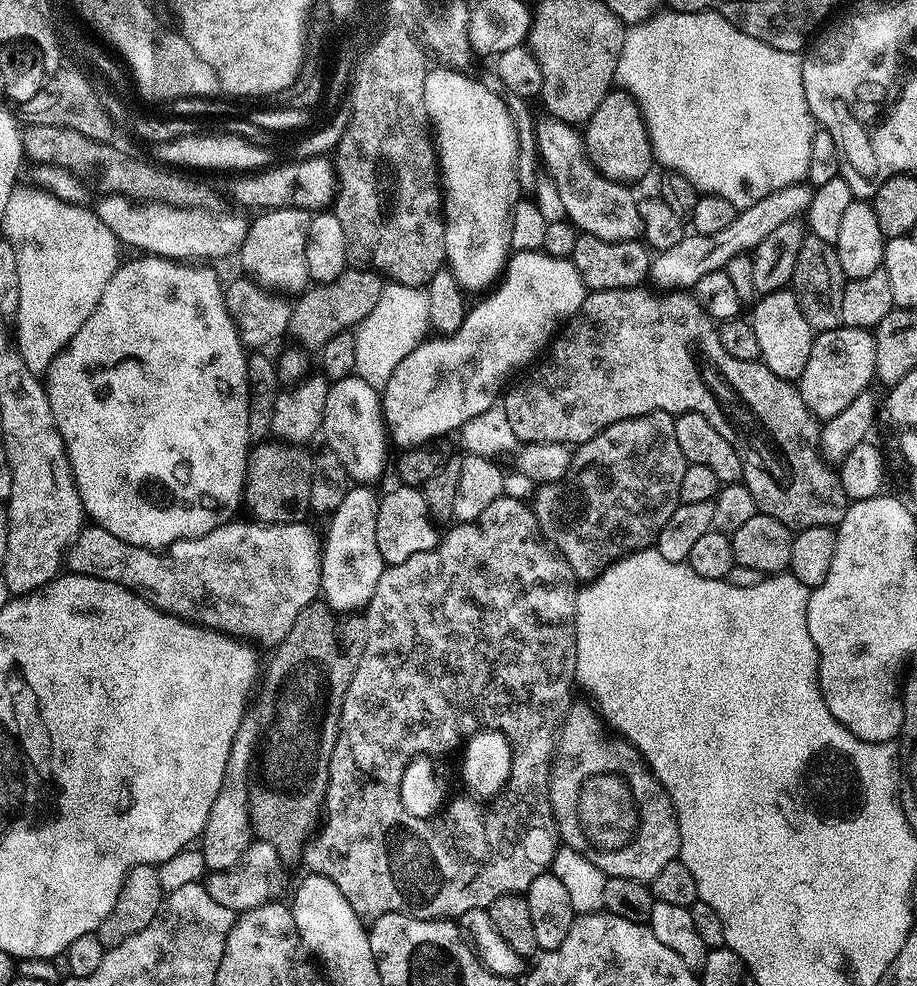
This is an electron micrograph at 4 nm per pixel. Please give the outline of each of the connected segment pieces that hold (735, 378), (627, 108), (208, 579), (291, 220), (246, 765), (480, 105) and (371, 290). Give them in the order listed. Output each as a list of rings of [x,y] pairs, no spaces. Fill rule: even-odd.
[[[641,286],[639,288],[602,288],[589,291],[588,297],[582,302],[580,311],[559,329],[558,335],[551,341],[546,355],[527,373],[529,376],[521,384],[513,383],[503,393],[502,403],[506,410],[507,421],[510,422],[510,428],[517,441],[535,444],[545,440],[551,444],[579,446],[597,436],[606,426],[610,426],[614,422],[622,422],[626,418],[641,416],[647,412],[702,414],[702,418],[706,418],[706,422],[710,422],[710,426],[714,426],[714,430],[718,430],[718,434],[722,434],[722,438],[726,438],[726,442],[736,440],[736,444],[740,444],[740,448],[744,448],[744,452],[748,452],[748,456],[768,456],[767,469],[771,476],[744,476],[742,481],[750,490],[750,494],[754,494],[756,507],[763,515],[778,518],[778,522],[782,522],[793,530],[810,526],[826,526],[827,528],[839,526],[850,501],[846,490],[842,490],[839,471],[835,467],[825,464],[824,457],[820,454],[820,424],[806,406],[806,402],[802,402],[799,387],[793,381],[778,378],[778,374],[774,374],[774,370],[770,370],[759,360],[743,360],[726,354],[726,350],[720,344],[717,321],[704,313],[695,295],[684,290],[677,290],[664,292],[663,295],[660,295],[661,297],[651,296],[646,289],[647,287]]]
[[[613,90],[594,110],[594,114],[583,125],[582,135],[584,138],[584,149],[588,152],[588,160],[606,178],[621,182],[633,182],[640,180],[651,168],[654,168],[654,157],[652,154],[652,143],[648,137],[648,128],[644,125],[644,116],[640,113],[640,107],[631,94],[623,90]]]
[[[237,518],[229,523],[218,526],[210,530],[210,534],[202,534],[198,538],[189,540],[179,540],[169,544],[166,550],[153,550],[151,548],[139,548],[133,544],[122,542],[122,538],[114,538],[110,530],[99,526],[85,526],[80,529],[75,539],[68,545],[66,551],[66,568],[69,573],[78,576],[93,576],[102,578],[106,582],[121,584],[131,592],[137,592],[143,600],[148,600],[155,608],[160,608],[163,612],[169,612],[171,616],[180,616],[183,620],[190,620],[194,624],[201,624],[204,628],[212,628],[216,632],[224,632],[228,636],[235,636],[245,642],[251,642],[253,645],[269,644],[275,646],[284,641],[286,634],[290,634],[290,626],[321,595],[320,591],[320,555],[322,553],[322,540],[318,535],[315,536],[304,522],[295,524],[261,524],[259,522],[247,522],[243,524],[243,519]]]
[[[274,208],[261,211],[248,225],[248,234],[238,253],[238,261],[247,275],[277,294],[300,294],[309,287],[306,270],[306,238],[312,221],[310,212],[304,208]]]
[[[245,718],[238,726],[238,734],[234,734],[230,746],[230,758],[226,758],[226,774],[222,778],[222,790],[218,790],[218,798],[214,798],[214,806],[210,806],[210,814],[206,818],[202,851],[205,869],[213,873],[233,868],[254,839],[248,813],[248,777],[256,755],[256,743],[260,737],[261,727],[259,719],[256,718]]]
[[[429,67],[424,87],[424,105],[434,129],[434,143],[438,149],[438,167],[442,177],[446,264],[463,291],[470,294],[483,293],[501,279],[512,247],[513,208],[521,195],[521,181],[518,179],[520,142],[505,97],[499,91],[491,92],[482,81],[471,80],[467,74],[467,71],[455,68]]]
[[[349,267],[334,282],[317,284],[309,287],[299,297],[300,301],[292,304],[292,313],[288,323],[287,335],[293,336],[295,343],[305,350],[319,350],[334,338],[334,334],[355,329],[374,310],[382,294],[385,281],[380,273],[366,268]]]

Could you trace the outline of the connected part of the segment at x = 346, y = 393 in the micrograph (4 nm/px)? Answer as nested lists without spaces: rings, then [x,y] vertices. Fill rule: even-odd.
[[[355,374],[331,381],[320,432],[328,443],[325,445],[331,452],[338,454],[342,466],[346,466],[349,477],[357,485],[371,485],[371,480],[376,480],[383,474],[384,467],[388,464],[390,432],[385,423],[381,393],[370,386],[370,382]]]

